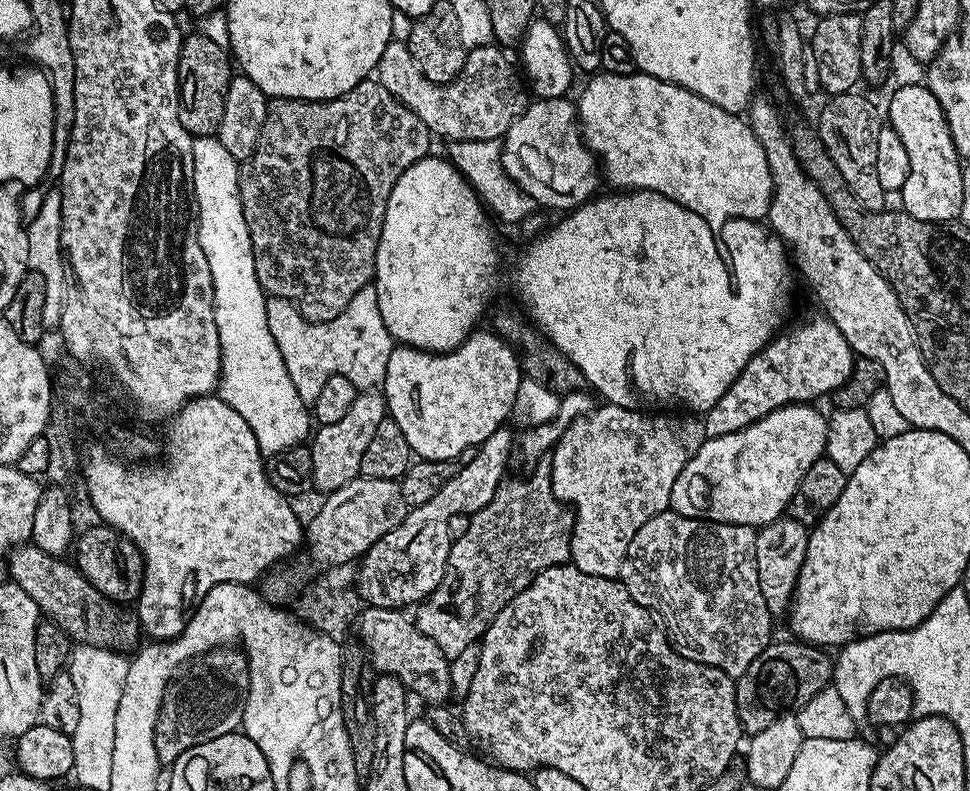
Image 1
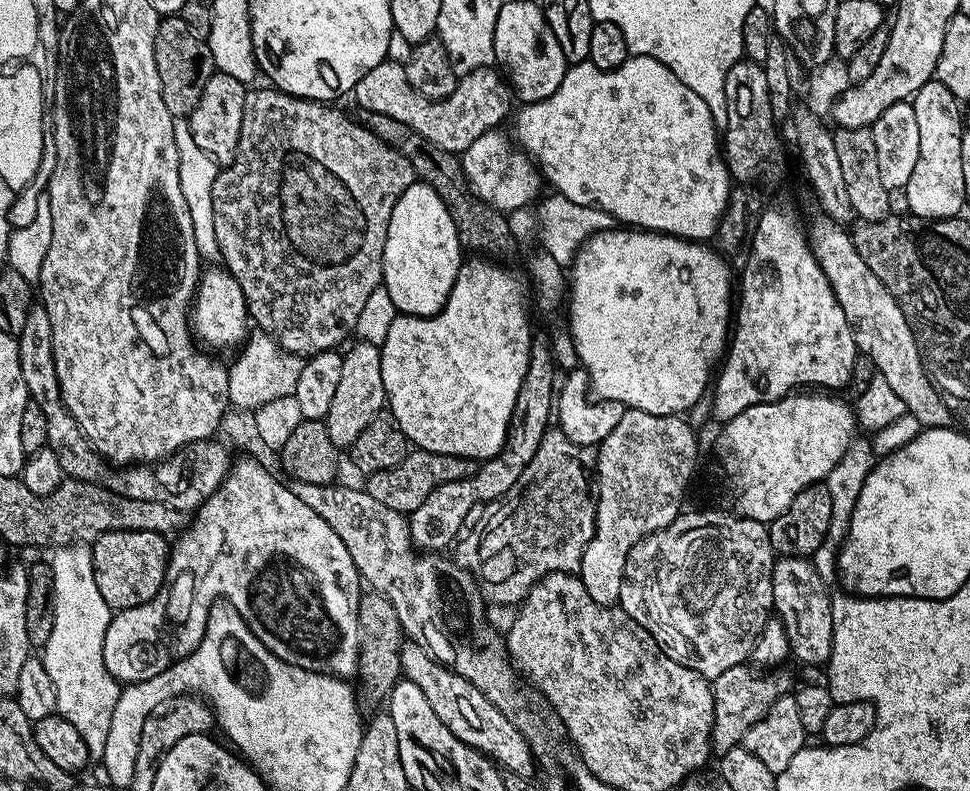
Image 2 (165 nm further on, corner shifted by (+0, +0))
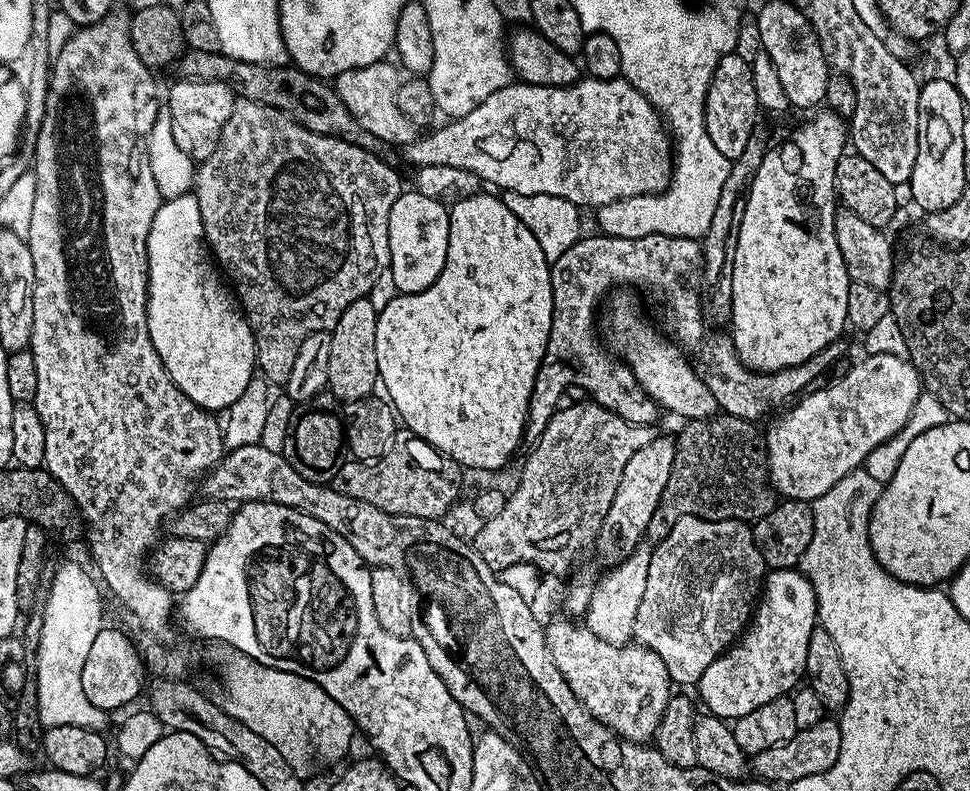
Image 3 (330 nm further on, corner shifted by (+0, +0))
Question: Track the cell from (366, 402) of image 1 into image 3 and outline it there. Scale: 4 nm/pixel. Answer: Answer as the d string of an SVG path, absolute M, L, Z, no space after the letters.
M355 300L350 302L350 306L346 306L346 310L342 310L342 318L338 318L331 331L329 378L326 388L337 401L361 400L377 391L380 378L378 354L374 354L377 315L369 300Z

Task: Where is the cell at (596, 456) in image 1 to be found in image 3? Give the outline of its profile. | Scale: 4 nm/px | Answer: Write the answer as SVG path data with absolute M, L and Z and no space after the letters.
M639 546L619 562L613 563L608 573L599 577L598 583L590 598L586 613L586 626L602 642L627 645L633 639L632 627L638 618L638 606L642 603L642 594L646 594L646 574L650 574L652 548Z

